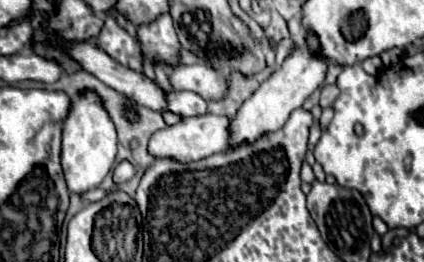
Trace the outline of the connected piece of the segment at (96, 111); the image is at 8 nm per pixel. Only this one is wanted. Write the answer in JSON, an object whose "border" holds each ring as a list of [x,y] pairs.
{"border":[[[87,91],[75,99],[67,119],[63,121],[63,145],[61,145],[61,167],[69,193],[85,193],[101,185],[105,175],[111,171],[117,155],[117,133],[109,115],[101,107],[95,93]]]}

